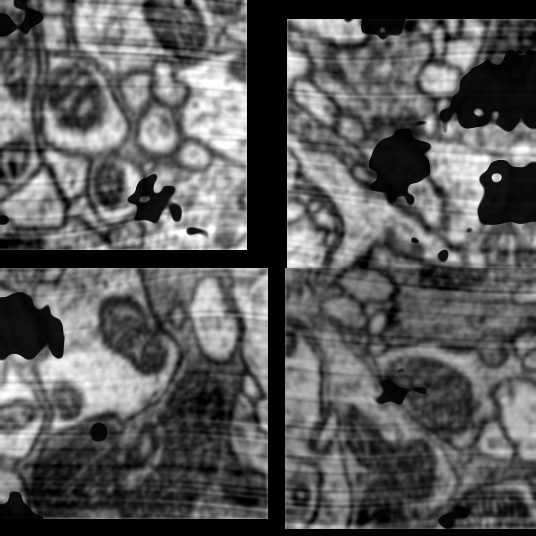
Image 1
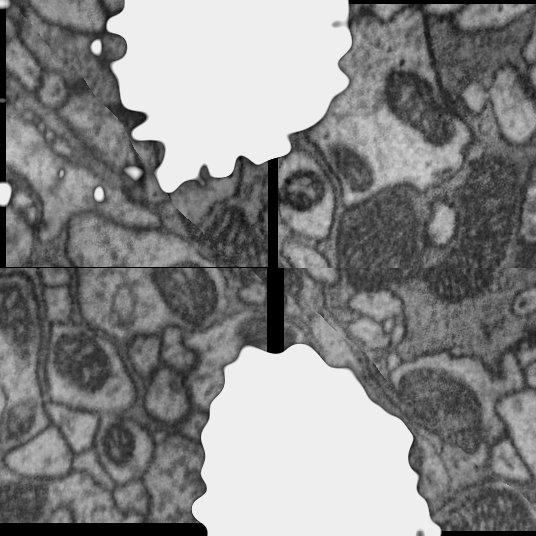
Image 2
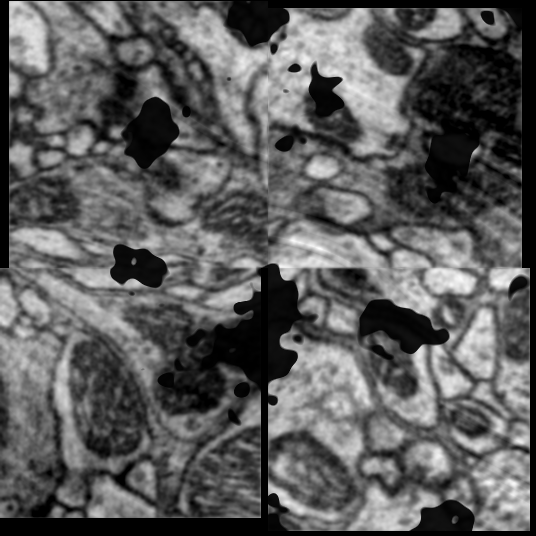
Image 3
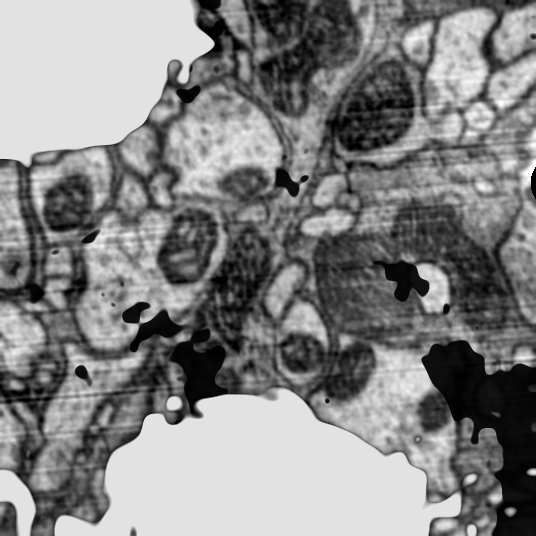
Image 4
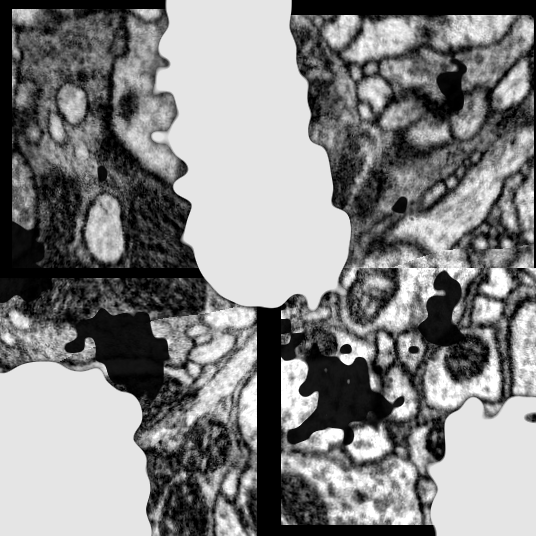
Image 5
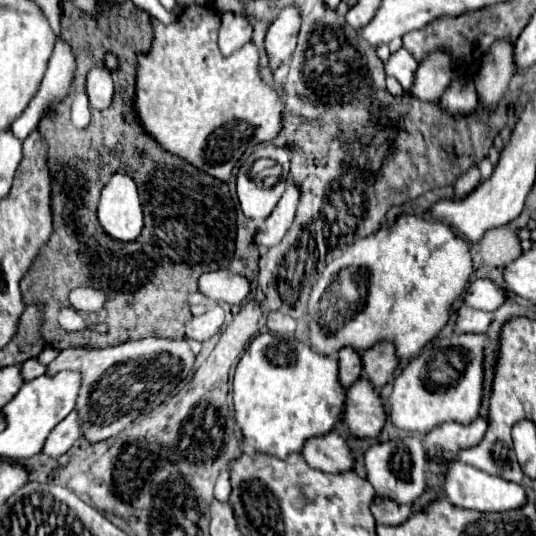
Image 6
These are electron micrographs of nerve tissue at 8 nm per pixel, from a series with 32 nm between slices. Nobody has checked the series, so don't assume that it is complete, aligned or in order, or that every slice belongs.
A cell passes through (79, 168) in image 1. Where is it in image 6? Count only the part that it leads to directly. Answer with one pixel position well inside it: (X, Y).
(445, 442)

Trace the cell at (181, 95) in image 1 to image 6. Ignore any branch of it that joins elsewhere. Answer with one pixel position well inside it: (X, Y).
(350, 365)

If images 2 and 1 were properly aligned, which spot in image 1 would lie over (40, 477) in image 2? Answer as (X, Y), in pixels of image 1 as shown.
(37, 227)

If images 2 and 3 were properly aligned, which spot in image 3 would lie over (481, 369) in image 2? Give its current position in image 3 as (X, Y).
(72, 461)

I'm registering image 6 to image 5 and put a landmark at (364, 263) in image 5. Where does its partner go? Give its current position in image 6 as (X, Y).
(392, 237)

